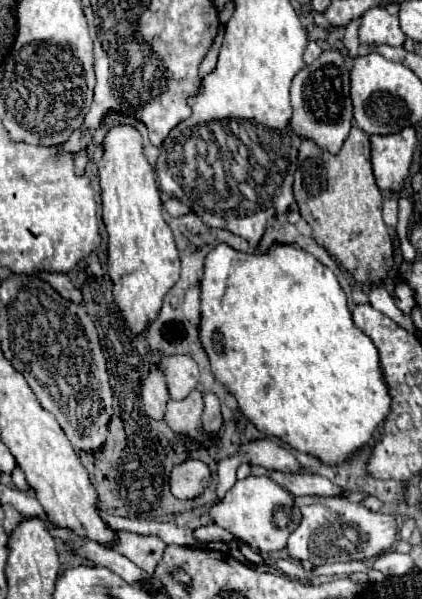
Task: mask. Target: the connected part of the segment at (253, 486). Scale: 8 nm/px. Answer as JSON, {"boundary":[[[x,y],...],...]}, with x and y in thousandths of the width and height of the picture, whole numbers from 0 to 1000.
{"boundary":[[[590,795],[581,801],[562,801],[533,831],[500,848],[495,858],[514,878],[543,885],[552,895],[618,922],[671,918],[680,912],[685,891],[713,871],[713,855],[704,851],[694,828],[633,795]]]}

